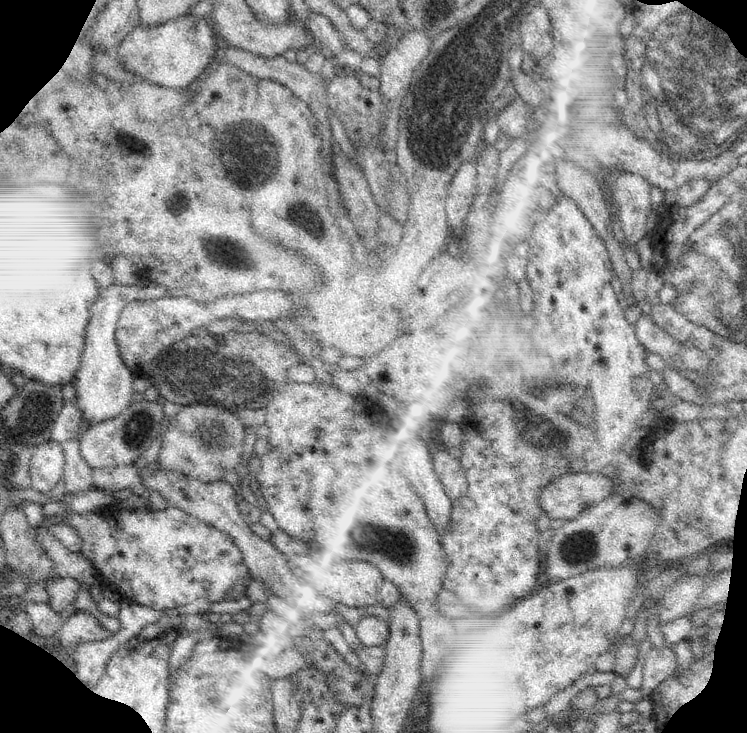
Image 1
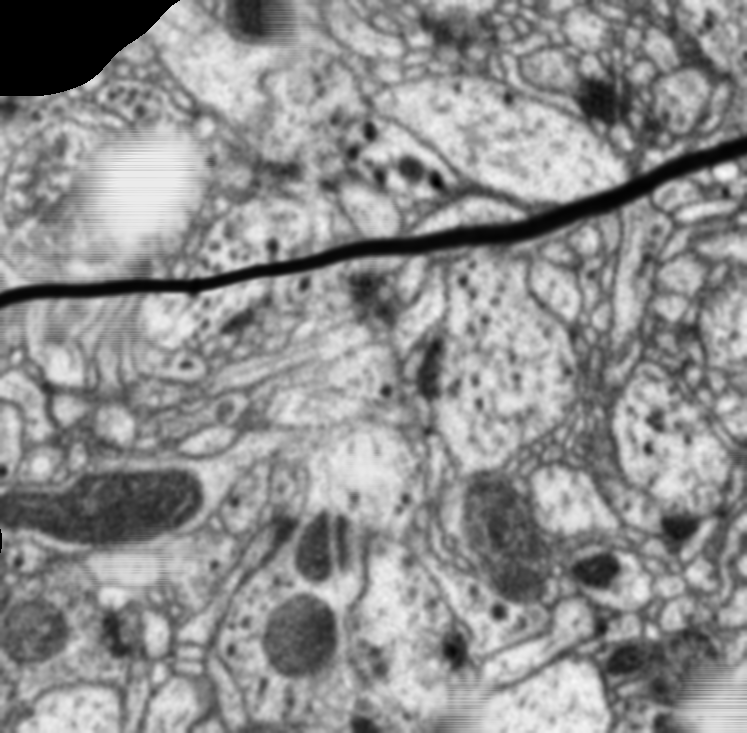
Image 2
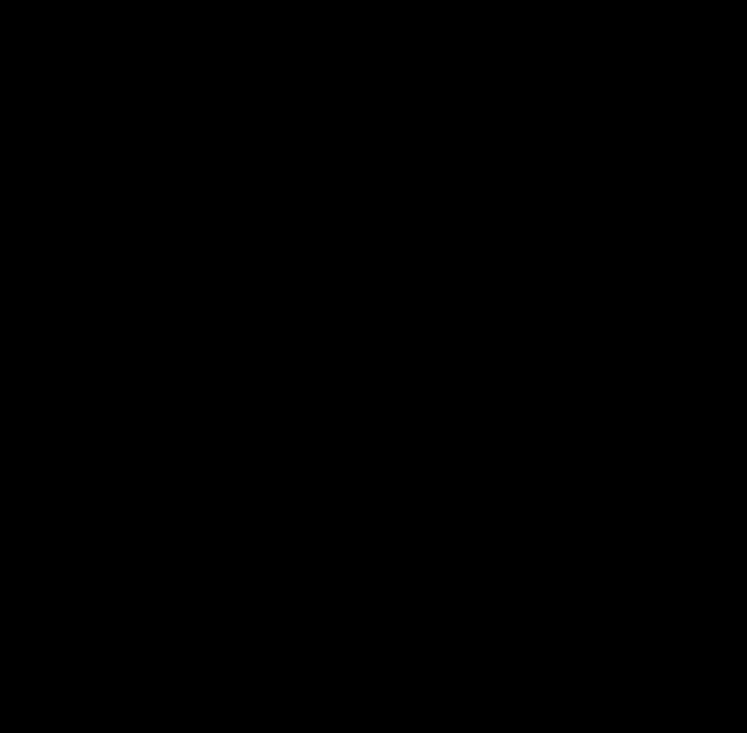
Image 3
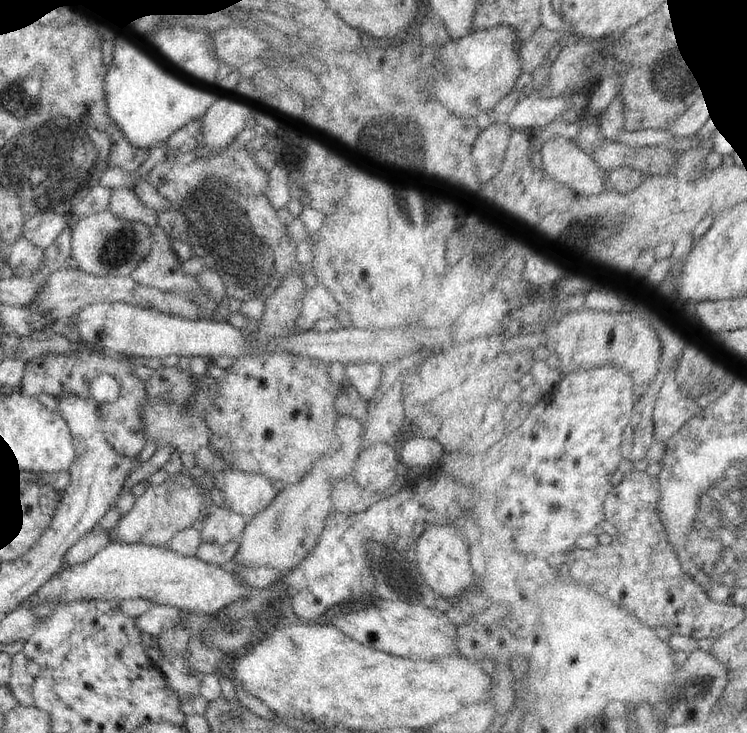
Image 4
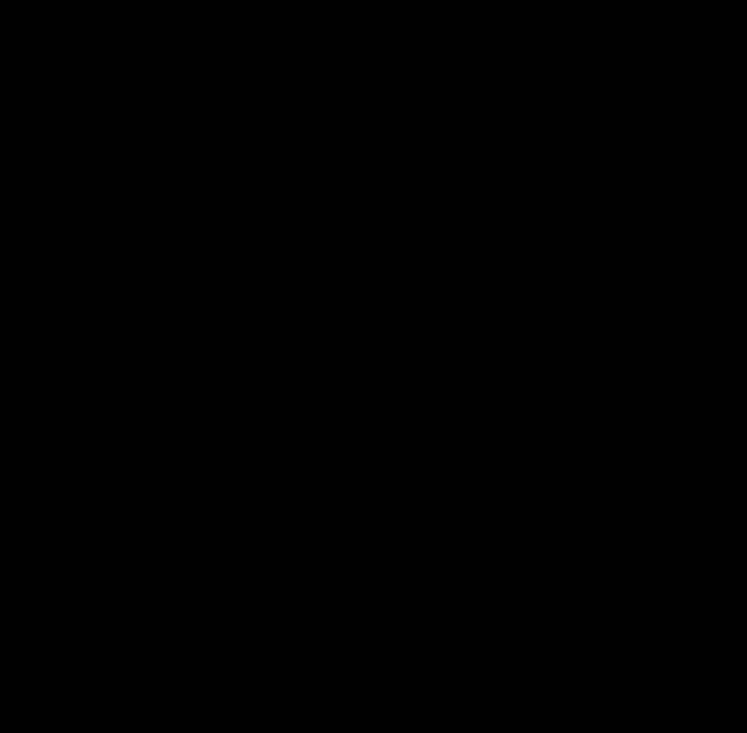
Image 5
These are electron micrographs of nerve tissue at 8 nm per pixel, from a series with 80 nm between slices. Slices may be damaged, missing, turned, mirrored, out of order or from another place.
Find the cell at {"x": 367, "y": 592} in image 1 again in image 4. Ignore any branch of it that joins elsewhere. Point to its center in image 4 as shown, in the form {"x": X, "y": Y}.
{"x": 247, "y": 493}

